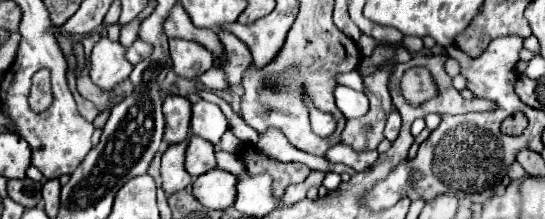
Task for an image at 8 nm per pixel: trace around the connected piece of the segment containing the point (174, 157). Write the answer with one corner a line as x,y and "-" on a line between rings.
188,140
168,146
168,150
162,154
162,166
160,166
160,176
162,176
162,188
164,192
176,194
192,184
192,176
184,168
184,150
188,146

